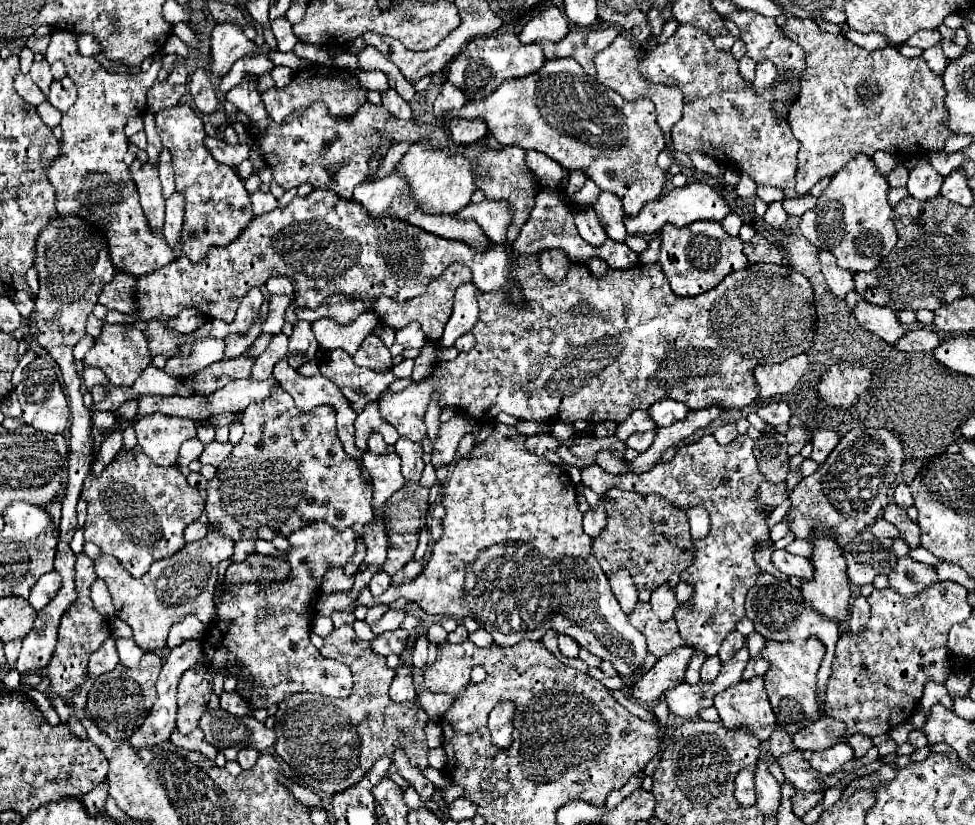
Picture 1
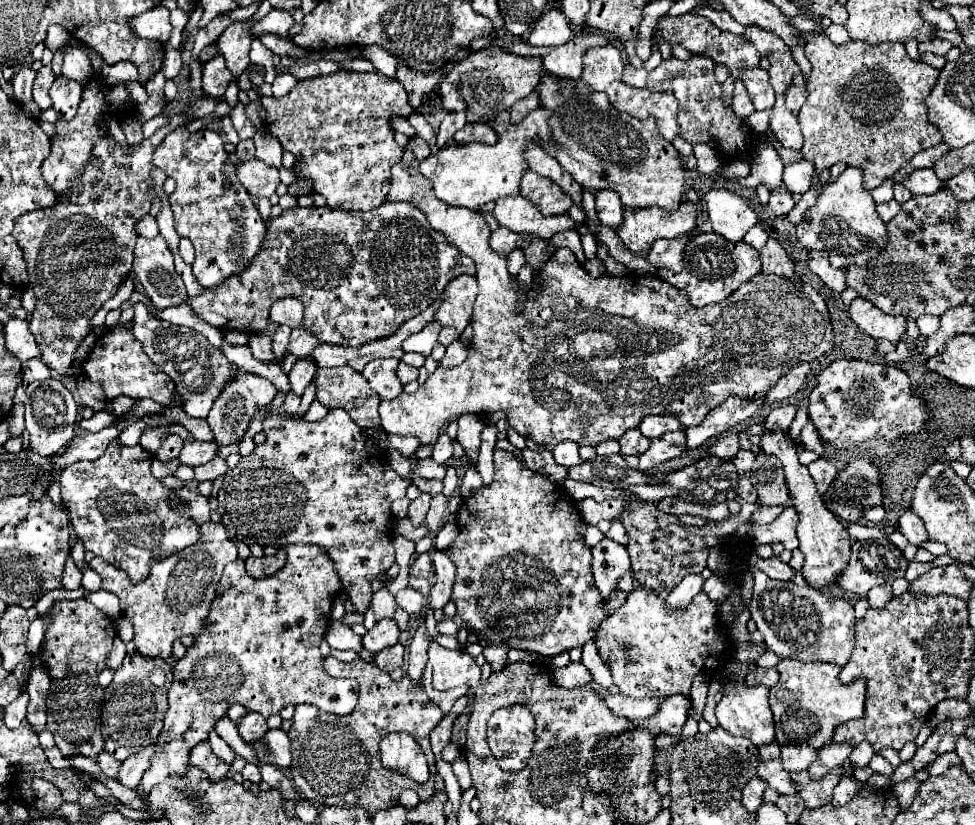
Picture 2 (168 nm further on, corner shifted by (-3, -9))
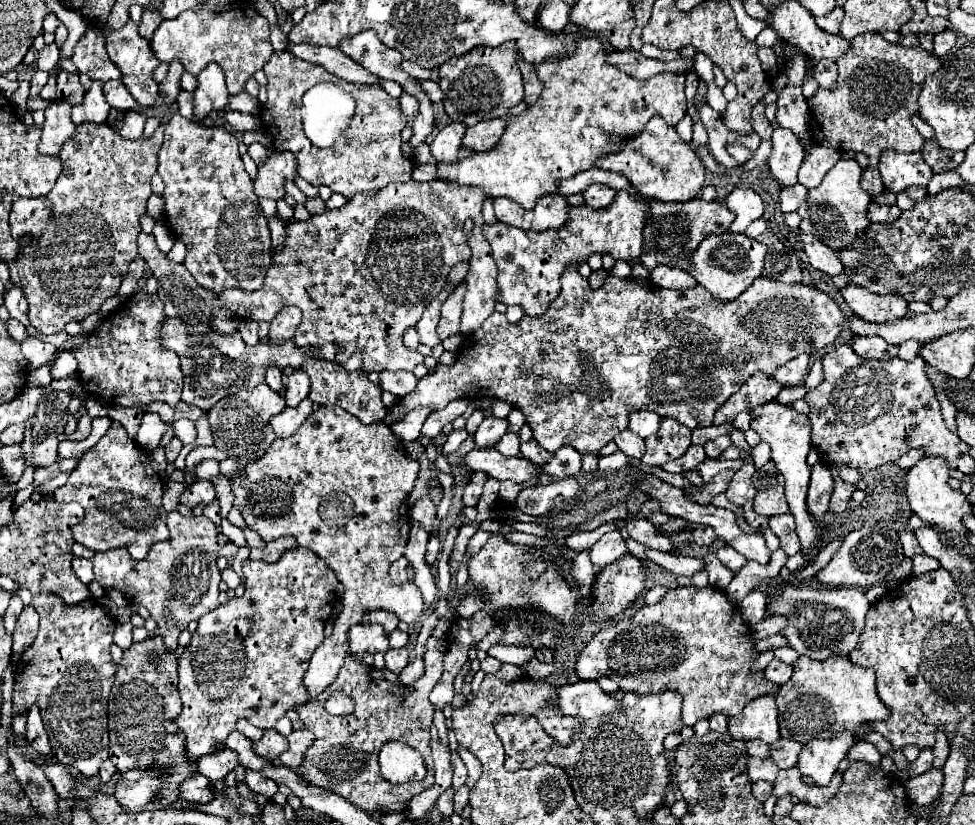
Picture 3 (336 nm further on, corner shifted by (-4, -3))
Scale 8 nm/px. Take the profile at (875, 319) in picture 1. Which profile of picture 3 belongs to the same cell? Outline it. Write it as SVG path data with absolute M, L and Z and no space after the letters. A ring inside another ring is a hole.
M848 284L840 292L852 312L866 322L890 322L908 314L908 302L894 294L872 294L856 284Z

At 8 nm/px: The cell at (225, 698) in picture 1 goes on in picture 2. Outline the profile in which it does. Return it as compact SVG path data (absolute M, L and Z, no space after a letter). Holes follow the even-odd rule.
M249 712L245 716L245 720L241 720L241 724L237 726L239 728L239 734L241 738L247 742L247 744L253 744L257 740L261 740L265 736L265 732L269 730L267 726L267 720L263 716L257 716L257 712Z

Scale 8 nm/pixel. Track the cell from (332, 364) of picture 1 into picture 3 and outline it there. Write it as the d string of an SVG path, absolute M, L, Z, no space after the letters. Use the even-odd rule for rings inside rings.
M308 360L308 362L302 364L302 370L310 376L312 384L310 384L308 398L314 404L320 404L320 406L328 406L328 404L342 406L344 410L348 410L350 414L360 418L364 424L382 422L386 418L388 408L380 400L382 390L376 384L372 384L364 372L360 372L360 370L348 372L346 368L338 366L338 362L322 362L322 360L312 360L312 362Z

